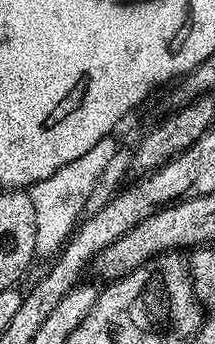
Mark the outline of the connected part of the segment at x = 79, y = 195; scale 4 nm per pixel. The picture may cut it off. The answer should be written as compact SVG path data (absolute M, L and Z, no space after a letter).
M114 139L96 143L92 151L84 151L80 159L72 159L68 167L60 167L48 179L40 179L40 183L29 186L28 192L32 199L32 207L36 207L36 247L35 254L39 258L53 258L62 249L71 233L74 232L83 216L83 209L96 181L107 176L106 168L114 161L118 153L118 145Z

